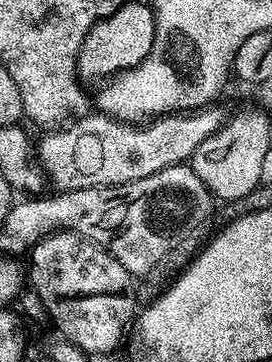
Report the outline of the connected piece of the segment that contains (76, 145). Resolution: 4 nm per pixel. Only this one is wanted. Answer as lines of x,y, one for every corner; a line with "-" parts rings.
217,106
163,115
140,125
104,113
90,113
64,129
42,134
45,136
41,143
39,139
39,155
48,174
52,178
54,175
58,188
64,191
118,187
139,181
139,177
151,177
151,173
159,173
159,169
192,160
195,149
216,134
227,120
227,113

